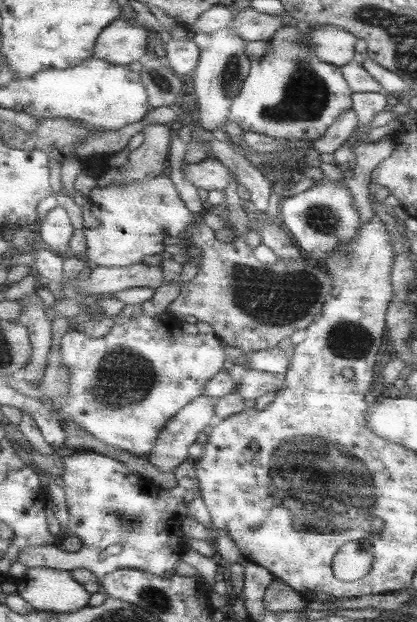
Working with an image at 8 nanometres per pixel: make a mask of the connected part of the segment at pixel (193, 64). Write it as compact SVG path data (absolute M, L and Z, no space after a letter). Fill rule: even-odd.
M169 40L167 42L167 56L169 56L169 68L177 76L185 76L195 72L199 60L201 60L201 48L195 44L195 40Z

